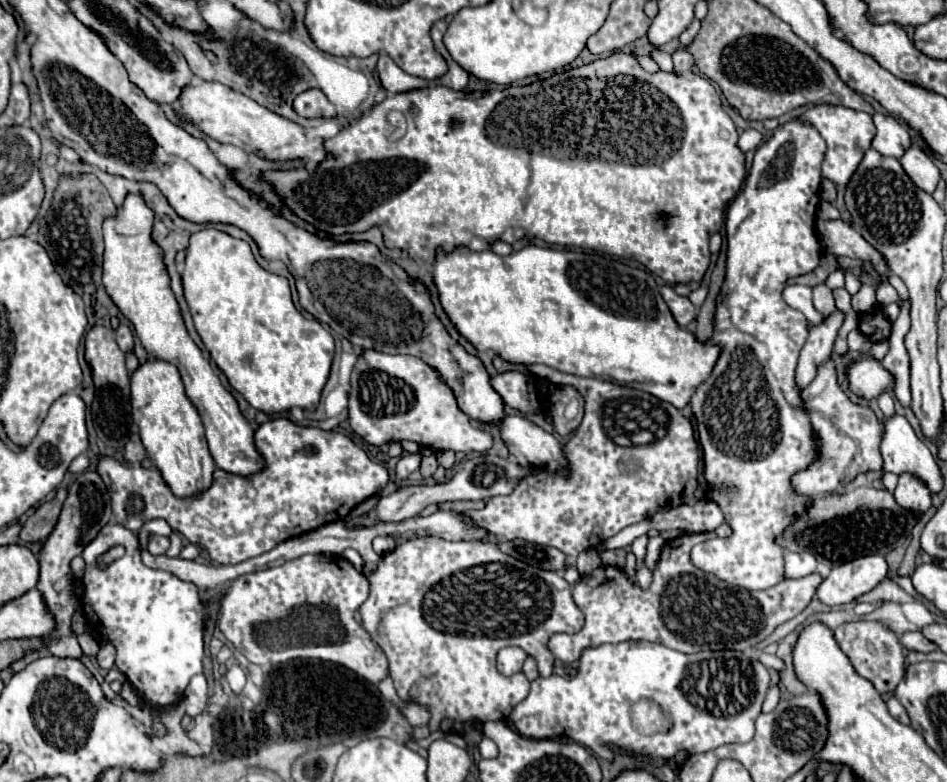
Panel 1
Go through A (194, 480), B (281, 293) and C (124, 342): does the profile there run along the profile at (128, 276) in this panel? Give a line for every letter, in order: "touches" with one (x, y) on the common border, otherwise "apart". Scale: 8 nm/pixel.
A: touches (192, 403)
B: touches (213, 363)
C: touches (132, 330)

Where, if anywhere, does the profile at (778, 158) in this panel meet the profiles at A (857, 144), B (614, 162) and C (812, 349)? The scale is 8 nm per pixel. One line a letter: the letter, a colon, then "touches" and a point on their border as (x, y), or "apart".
A: touches (822, 139)
B: touches (734, 197)
C: touches (798, 358)

